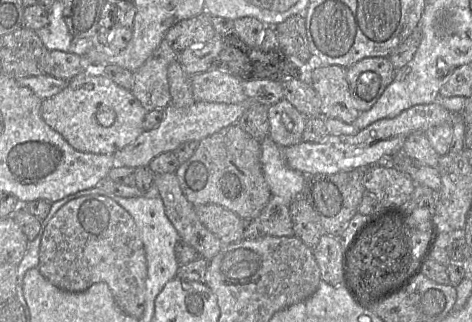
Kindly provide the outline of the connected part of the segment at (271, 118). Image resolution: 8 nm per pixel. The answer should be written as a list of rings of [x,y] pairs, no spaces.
[[[285,98],[268,108],[269,137],[280,147],[302,142],[307,118]]]

